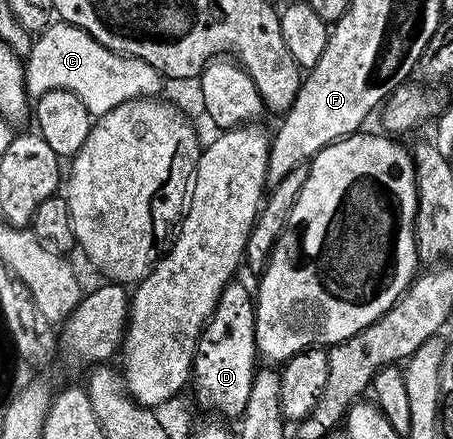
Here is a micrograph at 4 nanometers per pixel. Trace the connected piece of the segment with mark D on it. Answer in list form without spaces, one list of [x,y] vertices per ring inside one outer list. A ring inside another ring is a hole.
[[[231,281],[225,287],[211,318],[201,331],[197,342],[196,353],[193,358],[193,385],[197,387],[199,398],[207,399],[211,406],[227,417],[240,418],[246,409],[252,389],[253,376],[257,369],[259,352],[254,335],[254,321],[256,319],[256,304],[252,292],[238,281]]]

